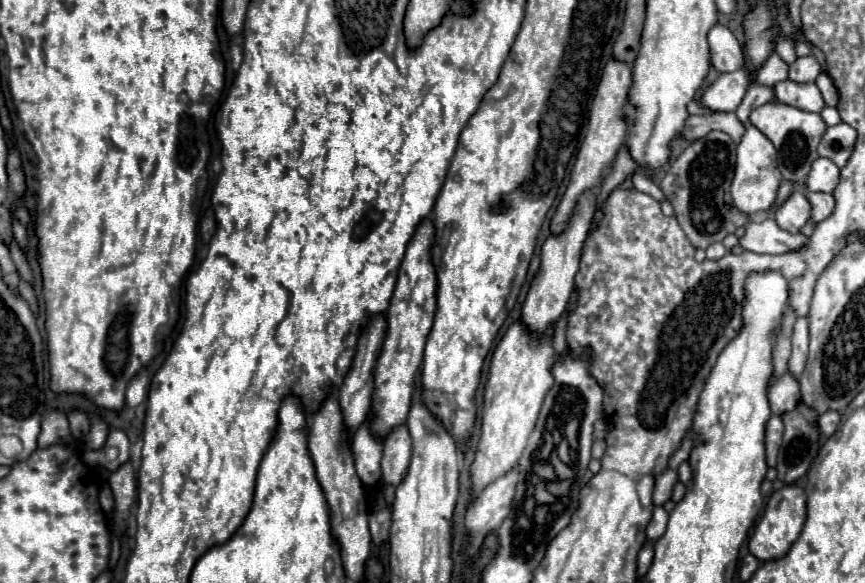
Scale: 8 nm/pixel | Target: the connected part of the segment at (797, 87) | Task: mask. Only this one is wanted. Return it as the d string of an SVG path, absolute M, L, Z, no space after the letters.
M783 80L775 86L775 98L781 104L795 106L795 108L807 110L807 112L821 112L821 108L825 106L821 90L817 88L815 82L797 84L797 82Z

